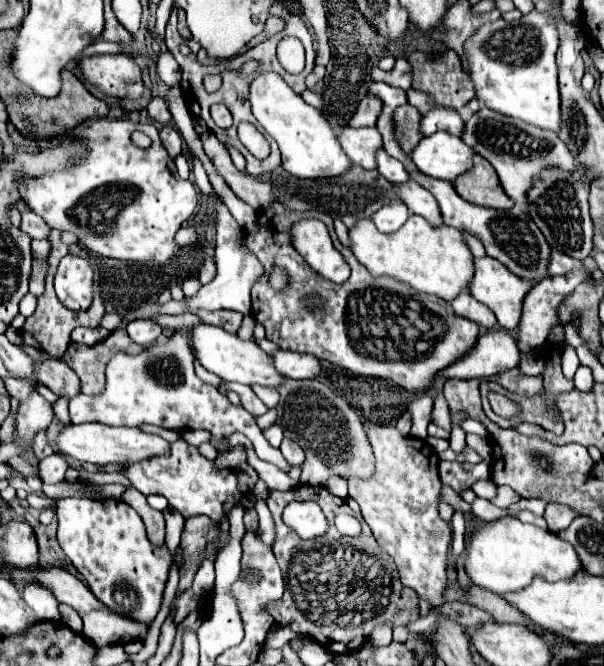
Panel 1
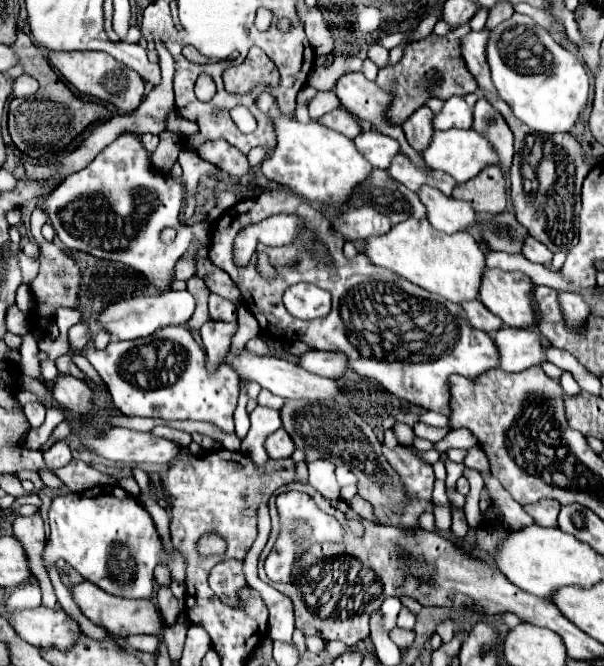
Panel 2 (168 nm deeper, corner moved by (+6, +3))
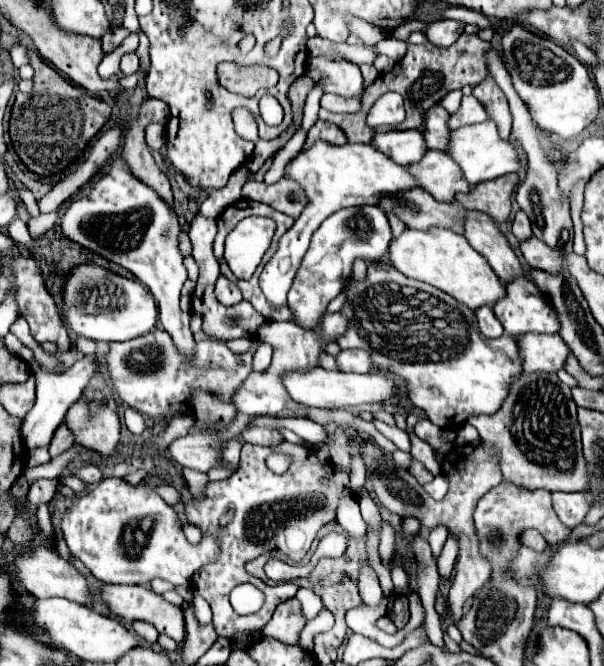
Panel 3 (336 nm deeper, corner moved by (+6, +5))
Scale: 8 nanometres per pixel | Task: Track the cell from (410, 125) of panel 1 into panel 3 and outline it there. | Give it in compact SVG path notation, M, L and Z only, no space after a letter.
M439 104L429 108L429 112L425 114L425 122L423 122L421 130L425 134L429 148L435 148L435 150L449 148L449 132L451 130L447 126L447 120L449 120L449 112Z

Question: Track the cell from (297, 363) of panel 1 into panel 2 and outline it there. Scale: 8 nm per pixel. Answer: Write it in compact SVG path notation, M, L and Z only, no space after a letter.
M309 350L299 356L297 364L303 370L309 370L311 374L317 374L323 378L339 378L347 370L347 358L341 352Z

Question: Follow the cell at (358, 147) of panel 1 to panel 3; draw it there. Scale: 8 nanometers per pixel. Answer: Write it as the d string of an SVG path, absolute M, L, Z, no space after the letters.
M389 130L375 134L371 142L377 150L391 156L397 164L415 164L429 150L421 130Z

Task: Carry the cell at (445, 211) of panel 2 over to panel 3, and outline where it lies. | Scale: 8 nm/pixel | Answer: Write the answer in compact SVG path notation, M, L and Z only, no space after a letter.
M467 212L465 218L465 238L469 244L487 260L493 272L503 284L513 280L513 276L523 276L523 266L497 224L483 212Z

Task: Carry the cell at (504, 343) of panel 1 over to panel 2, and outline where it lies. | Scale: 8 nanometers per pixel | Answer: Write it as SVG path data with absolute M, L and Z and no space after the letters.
M501 328L493 334L493 342L497 346L499 352L499 368L505 372L521 372L527 370L531 366L537 366L541 362L545 362L545 354L541 350L543 340L537 332L533 330L517 330L517 328Z

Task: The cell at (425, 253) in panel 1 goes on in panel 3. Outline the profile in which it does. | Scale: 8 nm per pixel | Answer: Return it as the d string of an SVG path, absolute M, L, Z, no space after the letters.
M407 228L399 238L391 242L389 260L405 276L427 282L451 294L461 304L467 304L471 310L477 310L483 304L493 306L497 300L505 298L505 284L489 268L487 260L483 260L483 256L479 256L479 252L471 248L465 236L445 228L429 228L427 232Z

